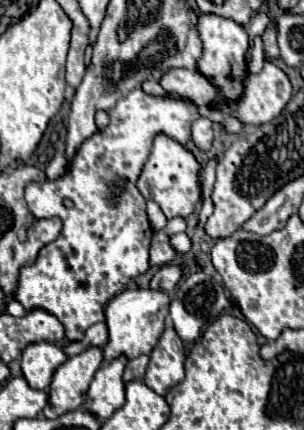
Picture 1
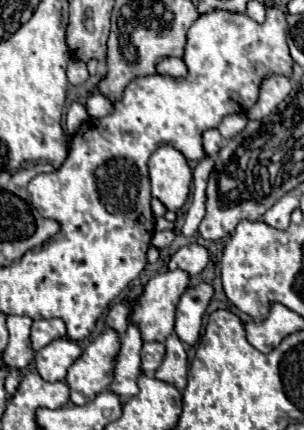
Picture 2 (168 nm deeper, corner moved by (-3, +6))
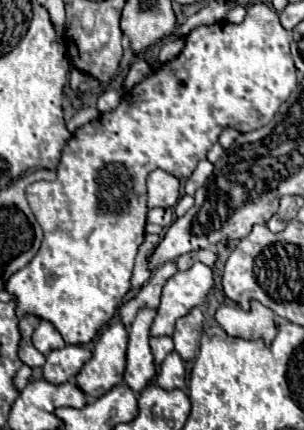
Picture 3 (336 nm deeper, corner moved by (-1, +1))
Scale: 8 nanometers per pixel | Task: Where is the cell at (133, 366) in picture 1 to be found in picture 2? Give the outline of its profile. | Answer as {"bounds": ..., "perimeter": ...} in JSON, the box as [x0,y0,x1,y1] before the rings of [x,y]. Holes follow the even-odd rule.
{"bounds":[142,342,164,374],"perimeter":[[[146,342],[142,346],[142,372],[150,374],[154,372],[164,358],[164,344],[160,342]]]}

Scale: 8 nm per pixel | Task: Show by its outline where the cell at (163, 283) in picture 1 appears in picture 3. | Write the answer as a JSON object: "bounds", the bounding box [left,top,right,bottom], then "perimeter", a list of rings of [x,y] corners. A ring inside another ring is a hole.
{"bounds":[192,249,216,265],"perimeter":[[[202,249],[202,251],[194,251],[192,257],[200,263],[206,263],[206,265],[214,265],[216,263],[216,251],[214,249]]]}

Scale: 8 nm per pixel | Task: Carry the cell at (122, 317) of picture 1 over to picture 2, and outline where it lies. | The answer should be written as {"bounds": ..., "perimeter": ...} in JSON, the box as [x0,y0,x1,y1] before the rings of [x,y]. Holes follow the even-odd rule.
{"bounds":[128,270,188,342],"perimeter":[[[182,270],[162,272],[144,284],[144,290],[138,298],[128,302],[128,306],[130,306],[128,322],[136,324],[140,328],[144,342],[164,342],[174,332],[176,304],[178,304],[178,298],[182,296],[182,292],[186,288],[188,288],[188,274],[186,272],[182,272]]]}

